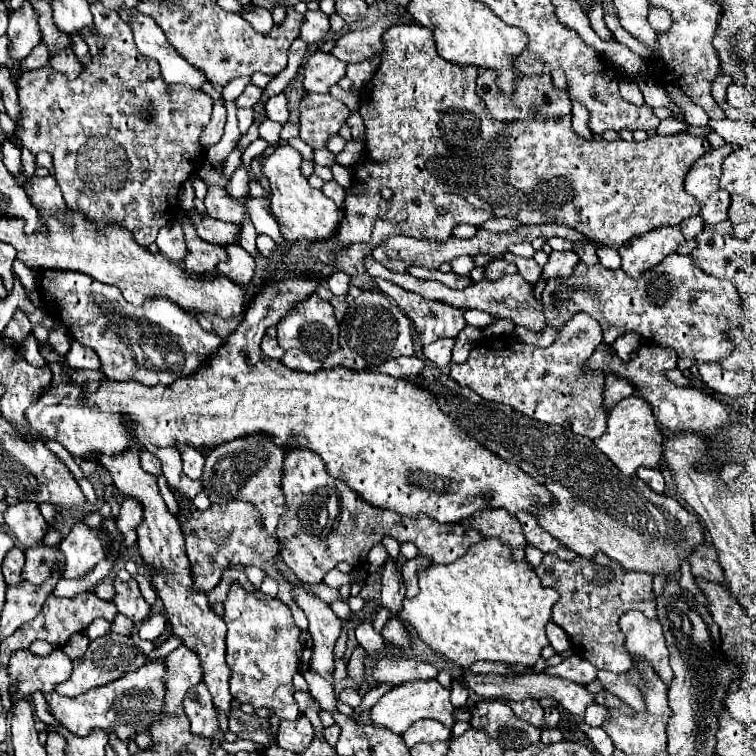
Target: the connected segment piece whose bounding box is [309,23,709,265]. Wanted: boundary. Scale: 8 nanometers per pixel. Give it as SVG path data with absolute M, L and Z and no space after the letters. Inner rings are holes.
M409 23L409 25L399 25L399 27L391 27L385 35L383 41L387 41L387 53L381 57L381 65L375 71L373 79L361 89L359 93L359 115L363 117L365 123L365 147L363 153L359 157L359 161L353 165L353 181L361 183L361 195L355 195L351 189L345 191L345 203L343 203L343 211L345 217L339 223L339 229L335 231L335 237L325 239L325 241L317 241L313 243L313 247L309 249L311 257L315 257L317 261L325 263L325 265L333 265L335 255L339 249L347 249L353 243L367 243L367 245L381 245L385 243L389 237L397 237L397 235L405 235L405 237L415 237L415 239L427 239L427 241L437 241L443 243L453 235L453 227L459 223L465 225L481 225L493 217L515 217L519 219L523 225L541 225L541 223L559 223L559 225L567 225L579 233L583 233L587 239L597 241L599 245L611 247L611 249L621 249L625 245L629 245L631 239L663 227L663 225L673 225L677 227L681 221L695 217L701 211L699 201L691 201L689 193L685 193L683 189L683 179L687 175L687 171L691 169L691 165L695 163L695 159L699 159L707 149L709 143L703 141L705 137L695 137L689 133L675 133L669 137L661 137L661 135L651 135L645 141L587 141L583 137L579 137L573 127L571 127L571 115L563 115L563 117L555 117L555 119L539 119L539 117L529 117L523 121L511 121L511 123L503 123L497 121L489 115L489 111L485 109L485 103L481 101L481 97L475 93L475 79L479 69L473 65L461 67L461 65L451 65L449 61L443 61L443 57L437 55L435 49L435 41L431 37L431 29L419 25L419 23ZM381 187L391 187L395 191L395 197L391 201L383 201L379 189Z

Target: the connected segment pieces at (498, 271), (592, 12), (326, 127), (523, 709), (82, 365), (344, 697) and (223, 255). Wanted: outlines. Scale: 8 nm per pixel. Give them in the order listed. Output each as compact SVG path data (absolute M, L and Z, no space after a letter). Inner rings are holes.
M495 259L493 263L489 263L485 267L485 279L489 279L489 281L501 279L503 275L509 275L509 273L513 275L513 273L517 273L517 269L515 269L515 265L511 265L511 263L503 261L503 259Z
M591 1L591 3L589 3L589 7L587 7L587 17L589 17L589 23L591 23L593 31L595 31L601 39L609 41L613 35L611 35L611 31L605 27L603 15L605 15L605 13L603 13L603 5L601 5L601 1Z
M307 93L301 99L301 139L313 149L323 149L331 135L337 135L341 125L349 117L345 103L337 101L329 93L313 95Z
M525 699L521 703L509 703L509 707L515 711L515 715L539 729L545 727L545 721L543 721L543 707L539 705L539 701L533 701L533 699Z
M77 341L71 343L69 353L65 355L67 365L71 365L73 369L99 369L99 359L97 353Z
M343 689L341 693L339 693L339 701L341 703L347 703L349 707L359 707L359 703L361 703L361 695L359 695L359 691L357 689Z
M187 225L183 227L189 255L185 257L185 271L193 277L207 277L215 273L219 261L227 261L227 245L214 245L195 237Z

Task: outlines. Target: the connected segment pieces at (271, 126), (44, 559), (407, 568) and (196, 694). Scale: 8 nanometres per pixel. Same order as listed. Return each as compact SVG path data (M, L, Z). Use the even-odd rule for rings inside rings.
M265 119L265 121L259 125L259 137L265 139L269 145L275 145L275 143L281 141L279 133L281 133L281 125L275 123L275 121L271 121L271 119Z
M35 547L35 549L27 549L25 551L25 567L21 571L23 579L33 583L33 585L41 585L43 581L47 581L47 577L51 577L51 569L53 565L61 567L63 573L63 553L55 547Z
M413 557L409 559L405 565L403 565L403 581L405 581L405 587L407 587L407 597L413 597L419 593L419 585L417 585L417 573L425 567L429 567L431 561L427 557Z
M203 683L195 685L191 693L187 693L185 701L185 713L191 721L191 733L203 735L203 737L213 737L217 731L217 713L211 701L211 695L207 693L207 687Z

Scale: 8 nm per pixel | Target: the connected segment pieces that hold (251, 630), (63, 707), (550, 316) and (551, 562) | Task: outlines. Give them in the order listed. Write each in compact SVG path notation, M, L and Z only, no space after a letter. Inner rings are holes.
M233 583L225 599L227 623L227 665L231 669L231 695L241 703L251 703L255 709L267 707L271 711L271 737L277 737L281 719L297 719L299 711L293 699L293 675L299 673L303 645L299 641L301 629L293 623L291 611L279 599L267 595L249 595L241 585Z
M153 661L143 665L143 669L137 669L135 673L127 673L127 677L121 677L119 681L113 681L111 685L91 689L89 693L83 693L79 697L63 697L59 693L47 693L47 707L53 717L67 727L71 733L85 737L93 729L103 731L115 731L121 739L131 739L139 731L147 731L147 721L151 721L151 713L157 713L163 707L163 683L159 677L163 677L163 661Z
M677 253L667 257L655 269L649 269L641 279L633 279L633 277L625 275L623 269L609 271L609 269L603 269L603 265L599 265L599 263L591 265L591 267L587 267L585 263L579 263L575 267L575 273L565 279L565 283L571 285L575 291L561 305L557 305L553 301L555 299L553 293L557 289L555 283L559 283L559 281L561 279L549 281L549 285L545 285L545 289L543 289L543 299L541 301L543 301L543 307L545 307L547 327L561 329L575 313L585 311L593 319L597 319L599 325L603 327L603 343L605 345L613 345L613 341L623 333L639 333L647 343L655 343L655 345L675 349L681 359L689 357L689 359L695 359L695 361L701 361L701 363L719 363L735 347L733 341L727 337L729 329L743 327L743 321L745 321L745 311L743 311L737 289L725 279L721 281L721 279L715 279L715 277L703 273L699 267L693 265L691 257L683 257L683 255L677 255ZM587 289L595 291L595 297L591 297L587 293Z
M545 555L541 565L535 567L535 575L539 577L543 585L559 589L561 599L553 609L553 621L569 633L575 653L587 659L589 663L593 663L597 669L605 669L613 673L627 673L633 667L633 659L625 647L625 635L619 629L619 617L629 609L637 609L645 617L657 619L653 577L649 573L623 573L623 569L619 569L619 565L615 565L615 561L611 561L609 557L595 557L595 561L591 561L581 555L575 557L575 561L561 561L557 555Z

